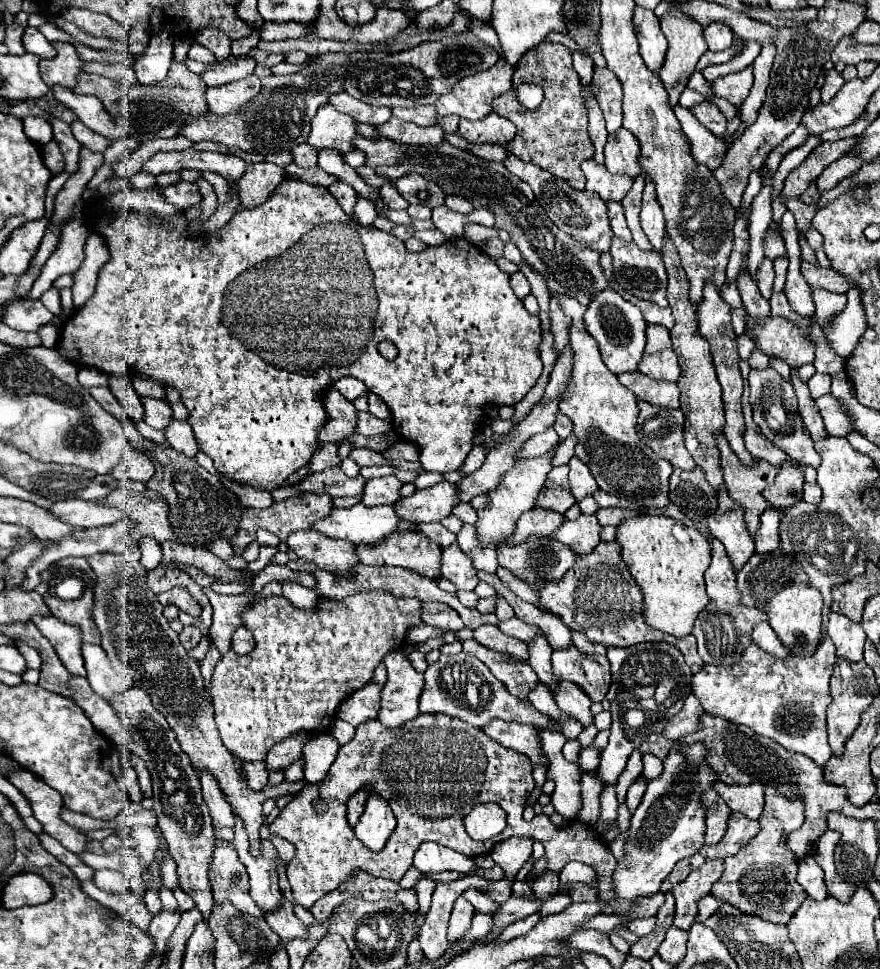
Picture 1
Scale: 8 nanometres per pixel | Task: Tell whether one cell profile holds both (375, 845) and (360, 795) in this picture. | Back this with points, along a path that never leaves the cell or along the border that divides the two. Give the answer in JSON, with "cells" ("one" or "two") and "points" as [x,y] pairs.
{"cells":"two","points":[[353,827],[357,825],[359,816],[365,810],[370,789]]}

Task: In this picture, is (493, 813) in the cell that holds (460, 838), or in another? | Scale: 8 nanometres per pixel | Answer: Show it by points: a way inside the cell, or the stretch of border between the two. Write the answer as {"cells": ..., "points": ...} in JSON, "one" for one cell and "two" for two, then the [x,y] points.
{"cells":"two","points":[[463,818],[465,830],[467,831],[467,834],[469,834],[469,836],[473,838],[473,840],[484,842],[496,836]]}

